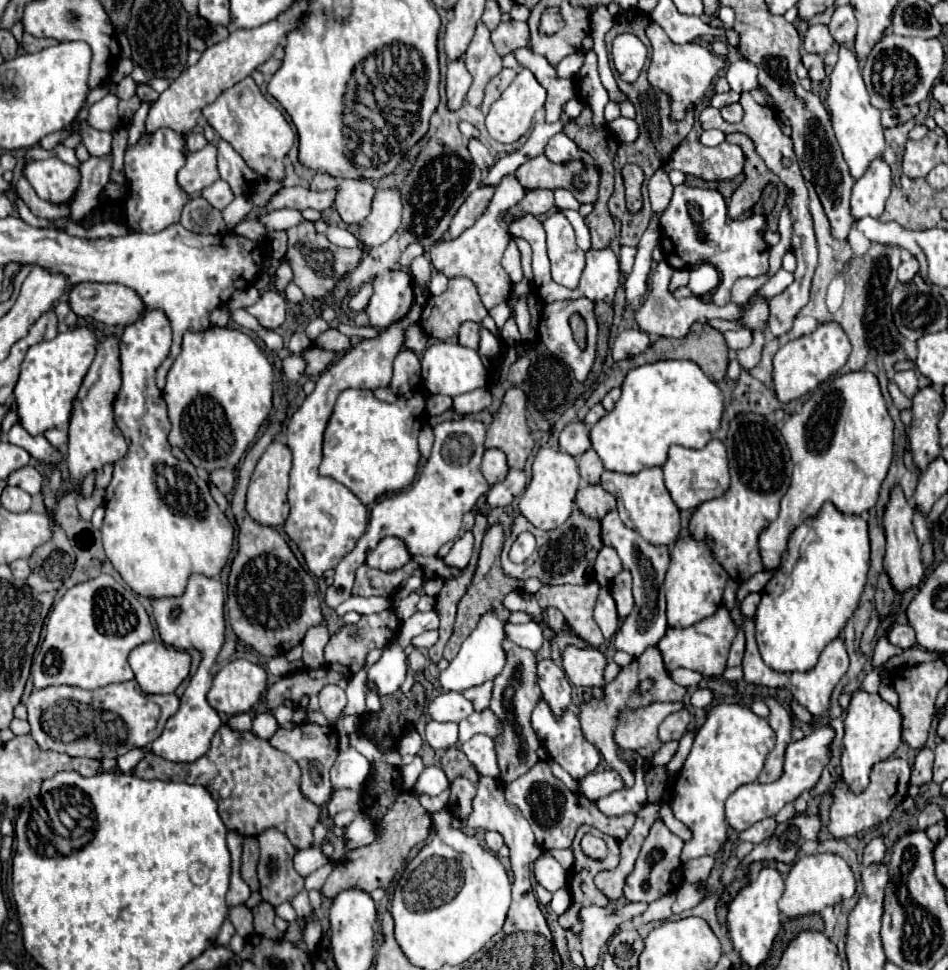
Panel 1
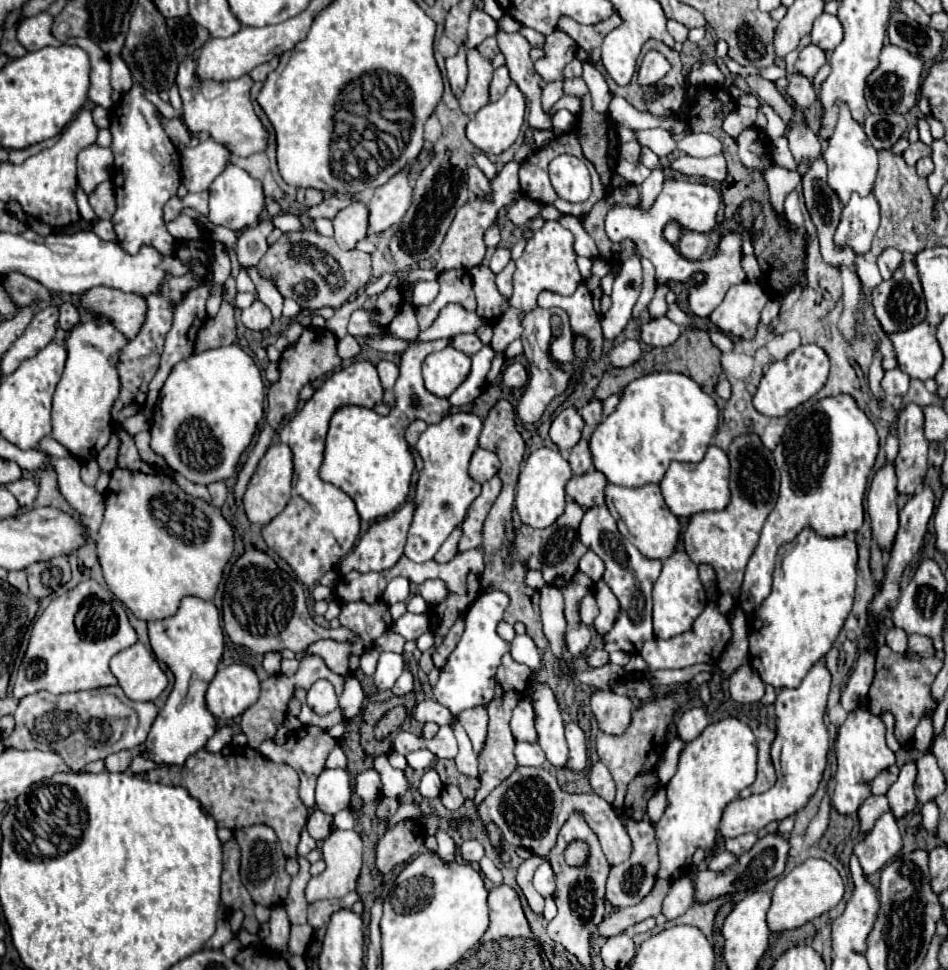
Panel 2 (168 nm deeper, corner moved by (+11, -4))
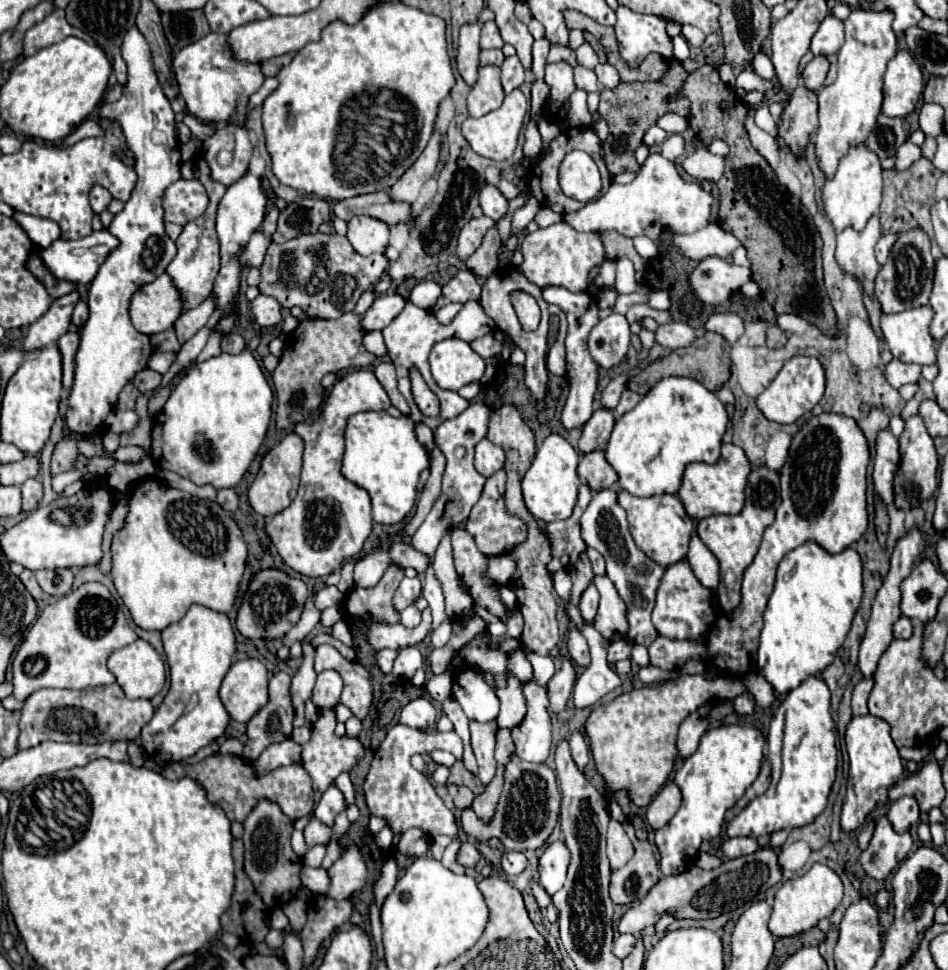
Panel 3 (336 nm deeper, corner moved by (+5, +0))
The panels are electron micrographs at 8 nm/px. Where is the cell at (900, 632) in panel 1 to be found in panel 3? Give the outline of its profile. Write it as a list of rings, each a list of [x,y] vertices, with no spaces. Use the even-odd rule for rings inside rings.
[[[899,617],[893,631],[895,631],[897,639],[909,639],[911,637],[911,621],[907,617]]]

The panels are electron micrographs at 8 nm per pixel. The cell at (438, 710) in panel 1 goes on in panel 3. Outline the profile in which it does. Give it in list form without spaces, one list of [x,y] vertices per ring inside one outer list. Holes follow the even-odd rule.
[[[419,697],[415,701],[411,701],[409,705],[403,707],[399,721],[403,725],[415,727],[415,729],[431,729],[435,725],[437,719],[437,709],[433,707],[433,703],[427,697]]]

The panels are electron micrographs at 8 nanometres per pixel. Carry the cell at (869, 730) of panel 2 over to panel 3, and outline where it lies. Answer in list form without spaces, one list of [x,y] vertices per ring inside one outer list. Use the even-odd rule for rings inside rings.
[[[875,715],[853,717],[845,733],[847,753],[849,753],[849,781],[847,797],[841,809],[841,827],[847,831],[857,829],[865,817],[875,809],[877,803],[887,801],[887,789],[901,777],[903,763],[899,751],[891,739],[891,727]]]

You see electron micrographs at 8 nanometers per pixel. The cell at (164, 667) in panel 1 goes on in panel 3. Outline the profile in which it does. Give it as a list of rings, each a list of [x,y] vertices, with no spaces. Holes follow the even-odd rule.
[[[143,639],[113,651],[107,667],[129,699],[151,699],[167,681],[163,659]]]

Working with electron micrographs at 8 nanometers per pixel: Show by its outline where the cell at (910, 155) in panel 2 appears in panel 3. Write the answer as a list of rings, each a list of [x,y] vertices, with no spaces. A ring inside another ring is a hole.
[[[905,141],[899,149],[897,149],[897,163],[895,169],[907,169],[911,163],[915,163],[921,157],[921,147],[913,145],[911,141]]]

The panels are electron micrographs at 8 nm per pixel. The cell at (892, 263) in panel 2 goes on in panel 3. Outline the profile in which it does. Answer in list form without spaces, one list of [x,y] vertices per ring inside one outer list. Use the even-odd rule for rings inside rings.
[[[883,235],[881,239],[879,239],[879,243],[877,243],[877,247],[875,247],[875,255],[877,255],[877,261],[879,261],[879,265],[885,265],[887,263],[887,259],[889,259],[889,251],[891,251],[891,247],[893,247],[893,243],[897,241],[897,235]]]

